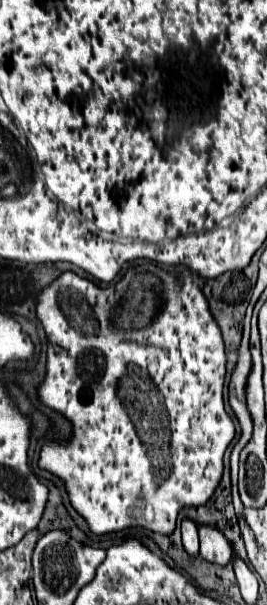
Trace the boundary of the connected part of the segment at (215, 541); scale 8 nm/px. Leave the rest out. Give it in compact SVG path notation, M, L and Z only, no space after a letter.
M198 525L198 533L200 533L200 555L204 559L226 565L234 557L230 541L226 541L226 535L220 529L214 529L214 525Z

